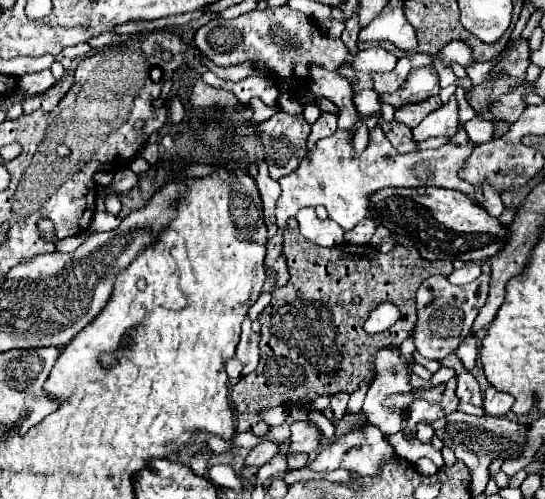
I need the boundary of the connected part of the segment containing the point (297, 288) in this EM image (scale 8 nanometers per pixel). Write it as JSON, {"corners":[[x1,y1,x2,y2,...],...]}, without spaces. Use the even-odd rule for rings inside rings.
{"corners":[[294,217,288,221,288,225,286,225,286,229,284,229,284,257,286,257,286,265,288,265,288,273,290,273,288,285,282,285,282,287,286,287,286,289,280,287,280,289,274,289,274,291,272,291,272,301,270,301,270,305,268,305,268,307,260,313,260,317,258,317,258,321,262,323,262,331,260,331,260,335,262,335,262,339,260,339,260,363,258,363,256,371,250,373,248,377,240,379,240,381,232,387,232,393,230,393,230,401,234,403,234,409,236,409,236,431,250,431,250,433,254,433,254,435,258,435,258,437,266,435,268,429,270,429,270,427,262,421,262,417,260,417,262,409,278,407,278,405,310,405,310,403,312,403,316,397,320,397,320,395,336,395,336,393,348,393,348,395,350,395,350,393,354,393,354,391,358,391,362,383,372,381,372,377,374,377,374,355,376,355,376,351,378,351,380,347,386,347,386,345,390,345,390,347,400,347,400,343,412,335,410,331,412,331,414,325,416,325,416,291,418,291,418,287,420,287,428,277,432,277,432,275,444,275,444,277,448,277,448,275,452,273,452,269,454,269,454,267,452,267,452,261,424,261,424,257,420,257,420,253,418,253,416,247,410,247,410,249,408,249,408,247,394,247,394,249,388,251,388,253,380,253,380,251,374,249,372,245,350,245,350,243,342,243,342,245,336,245,336,247,320,247,320,245,308,241,306,237,302,237,302,233,300,233,300,229,298,229,298,221,296,221],[354,295,360,295,360,303,358,303,358,305,352,303,352,297,354,297],[384,301,390,301,390,303,394,303,394,305,400,309,400,319,398,319,388,331,370,335,370,333,364,331,364,323,366,323,368,315,372,313,372,309,376,309,376,307,378,307,380,303,384,303]]}

